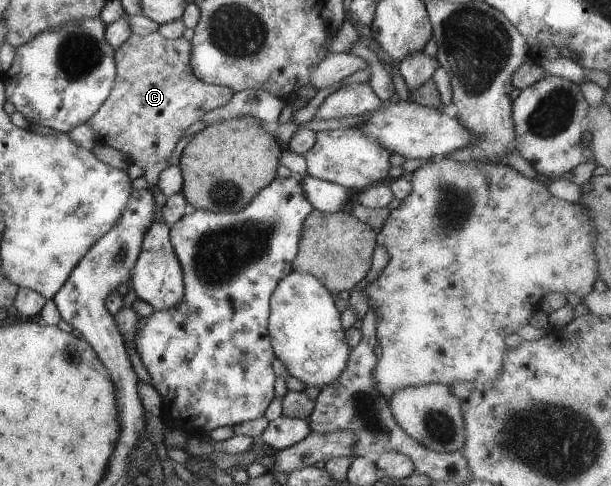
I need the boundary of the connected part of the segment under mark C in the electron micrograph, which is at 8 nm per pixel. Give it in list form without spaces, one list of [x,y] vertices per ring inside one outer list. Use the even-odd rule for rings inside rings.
[[[157,31],[145,36],[131,33],[113,51],[115,76],[110,93],[85,123],[92,129],[96,142],[128,155],[131,163],[140,167],[141,175],[146,181],[145,186],[150,192],[151,187],[157,183],[159,173],[169,166],[168,157],[181,139],[183,131],[207,111],[226,105],[233,94],[229,87],[207,84],[196,79],[191,70],[190,54],[190,42],[182,38],[169,40]]]

